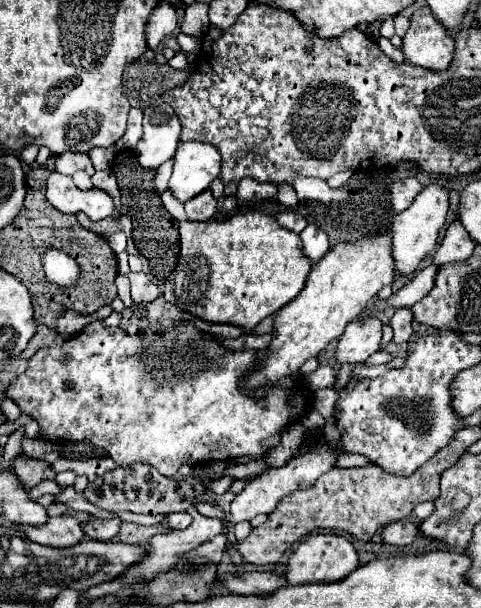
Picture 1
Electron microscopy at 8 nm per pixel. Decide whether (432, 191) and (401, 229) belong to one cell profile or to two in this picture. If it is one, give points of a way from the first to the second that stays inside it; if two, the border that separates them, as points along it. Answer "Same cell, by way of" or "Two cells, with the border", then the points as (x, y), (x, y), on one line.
Same cell, by way of (423, 215)

